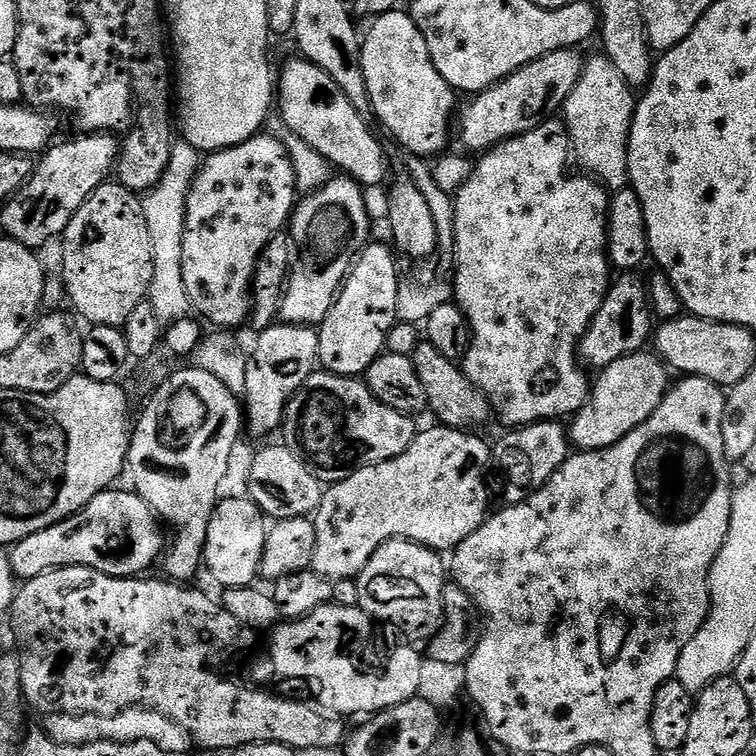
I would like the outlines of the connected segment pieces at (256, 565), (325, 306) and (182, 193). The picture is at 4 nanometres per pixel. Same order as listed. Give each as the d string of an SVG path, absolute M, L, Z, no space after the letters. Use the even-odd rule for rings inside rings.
M247 495L221 499L212 511L210 526L206 530L203 567L220 583L221 589L251 588L257 583L262 562L262 550L266 550L266 534L270 524L254 501Z
M340 174L328 179L323 188L307 193L292 210L290 221L290 240L298 253L298 259L293 263L286 281L284 296L280 300L279 319L286 324L302 324L318 326L326 318L330 306L336 300L340 285L348 278L352 265L361 250L369 243L368 208L364 205L365 189L356 181Z
M183 142L173 143L163 178L143 197L146 226L150 226L150 242L154 246L154 278L150 282L146 300L154 306L154 314L158 314L162 322L187 317L190 312L186 282L182 282L182 238L188 192L201 163L201 153L195 148Z

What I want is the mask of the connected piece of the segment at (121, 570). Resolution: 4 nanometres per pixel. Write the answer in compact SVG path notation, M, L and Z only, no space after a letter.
M135 490L116 491L99 492L70 518L11 545L8 557L17 581L38 578L38 574L59 568L93 568L102 574L133 578L147 573L144 571L166 551L165 529L156 511Z

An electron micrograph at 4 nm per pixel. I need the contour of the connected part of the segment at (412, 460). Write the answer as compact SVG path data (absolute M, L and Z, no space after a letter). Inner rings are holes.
M435 426L417 431L416 436L398 454L386 462L366 466L345 480L331 485L321 495L320 504L314 513L318 530L318 546L314 546L314 562L311 571L333 582L351 581L370 562L373 554L391 540L413 540L432 551L441 554L451 553L478 526L482 526L490 515L488 508L488 484L484 475L488 472L488 459L494 452L488 449L486 441L472 430Z

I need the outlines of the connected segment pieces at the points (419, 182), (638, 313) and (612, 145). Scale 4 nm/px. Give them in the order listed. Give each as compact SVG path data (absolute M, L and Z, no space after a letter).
M409 155L406 171L412 176L412 181L422 190L422 198L426 198L430 205L430 214L434 214L434 226L438 230L438 255L435 257L436 273L433 276L416 276L413 280L401 279L396 303L396 318L401 325L423 325L424 321L438 310L438 306L449 303L454 296L454 288L450 281L454 276L456 251L454 250L454 200L449 192L440 189L438 182L434 182L432 164L423 156Z
M620 274L611 281L608 293L604 296L598 314L590 322L580 340L578 356L589 369L599 370L641 351L649 343L654 332L654 317L648 303L648 286L640 274Z
M603 54L588 56L584 61L582 78L566 99L562 119L568 133L571 151L580 159L585 173L591 174L605 189L629 187L628 139L632 129L632 116L636 113L637 97L633 89L618 74L614 62Z

